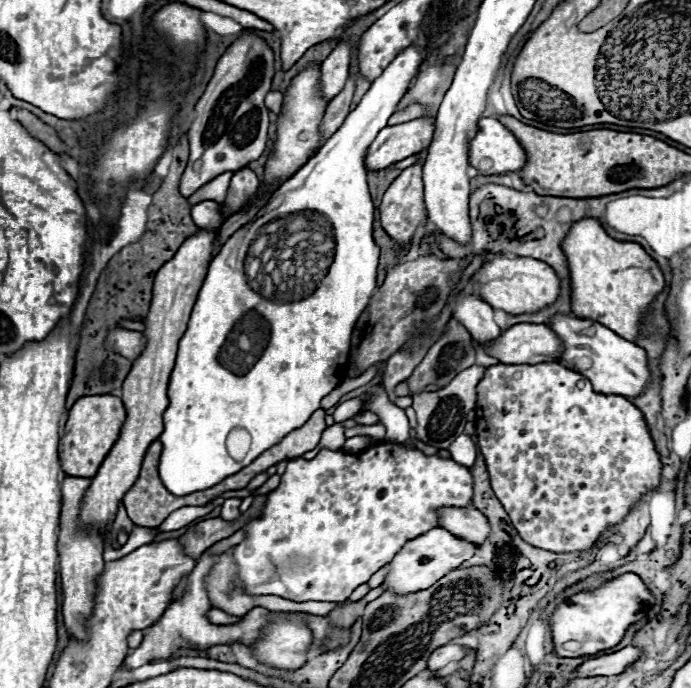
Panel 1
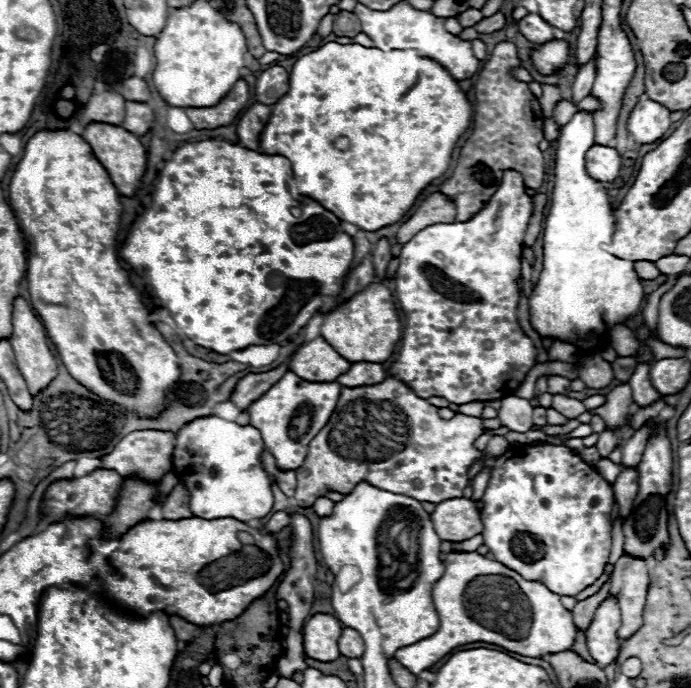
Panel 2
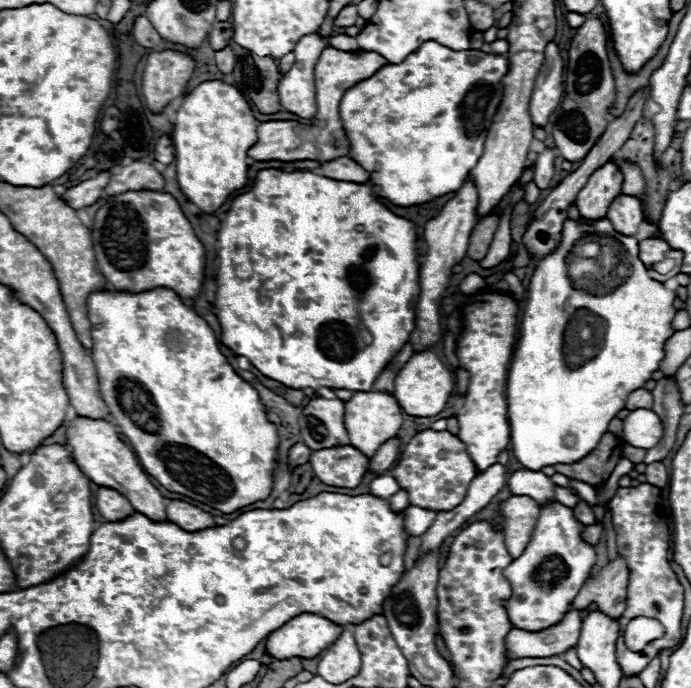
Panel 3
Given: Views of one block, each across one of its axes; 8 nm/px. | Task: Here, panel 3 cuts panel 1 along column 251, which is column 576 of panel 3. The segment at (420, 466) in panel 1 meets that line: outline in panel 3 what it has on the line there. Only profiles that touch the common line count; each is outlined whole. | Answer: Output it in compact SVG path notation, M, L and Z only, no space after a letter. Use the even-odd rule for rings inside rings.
M560 502L540 510L538 524L528 548L506 570L504 576L512 580L512 600L508 600L510 622L526 632L540 632L556 626L566 612L584 580L590 576L596 564L594 546L580 538L584 526L574 518L572 510Z

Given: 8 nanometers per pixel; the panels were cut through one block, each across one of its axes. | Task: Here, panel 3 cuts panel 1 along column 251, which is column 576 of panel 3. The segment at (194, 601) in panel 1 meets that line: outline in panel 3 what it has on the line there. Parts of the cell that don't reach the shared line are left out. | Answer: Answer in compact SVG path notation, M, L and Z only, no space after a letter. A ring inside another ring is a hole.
M568 610L564 620L558 626L552 626L544 632L524 632L512 628L508 634L506 646L510 658L548 658L562 654L578 644L580 636L580 612Z

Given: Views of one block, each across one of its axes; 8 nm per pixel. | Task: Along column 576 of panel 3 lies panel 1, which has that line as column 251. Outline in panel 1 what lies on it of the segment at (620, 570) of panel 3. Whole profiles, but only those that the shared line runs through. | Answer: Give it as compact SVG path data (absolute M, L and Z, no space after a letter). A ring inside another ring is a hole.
M228 548L224 554L218 556L216 564L212 566L212 570L206 574L206 590L208 590L208 598L212 602L212 606L216 606L218 610L226 612L228 616L236 616L236 618L242 618L246 616L252 608L256 606L262 606L262 608L268 608L268 610L282 610L282 612L308 612L308 614L314 614L314 616L326 616L336 604L332 602L292 602L292 600L280 600L278 596L252 596L252 594L246 594L244 588L240 588L236 584L238 580L238 564L234 562L234 548Z

